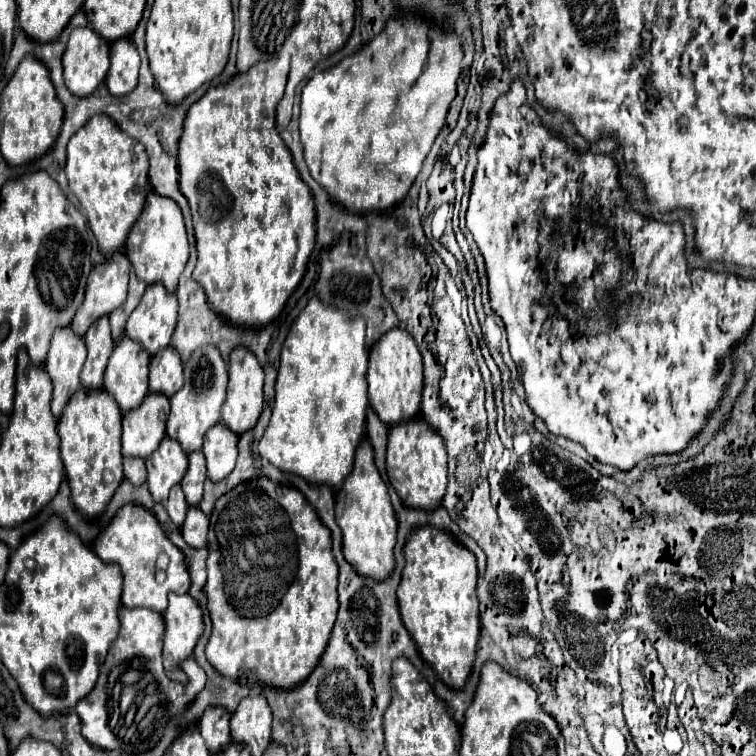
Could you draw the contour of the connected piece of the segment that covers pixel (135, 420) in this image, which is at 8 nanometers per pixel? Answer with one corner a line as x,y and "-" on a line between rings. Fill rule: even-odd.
148,394
142,406
124,412
122,454
132,458
148,458
166,436
168,414
170,402
164,394

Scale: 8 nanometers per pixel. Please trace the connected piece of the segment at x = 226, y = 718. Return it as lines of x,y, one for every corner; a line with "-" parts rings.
220,706
206,708
202,714
198,730
204,736
210,754
218,754
230,744
230,718
232,714

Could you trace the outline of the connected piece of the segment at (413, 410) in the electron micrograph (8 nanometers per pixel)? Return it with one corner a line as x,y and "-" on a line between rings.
392,328
384,338
380,338
378,344
372,346
366,378
370,386
370,406
374,408
378,418
384,420
384,424
402,424
420,414
424,386
422,356
414,338
404,328

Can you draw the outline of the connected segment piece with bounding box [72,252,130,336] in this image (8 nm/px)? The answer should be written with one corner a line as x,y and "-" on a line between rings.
116,252
110,262
102,262
92,268
84,304
78,308
72,320
72,330
78,336
84,336
90,324
94,324
100,316
110,314
126,300
128,274
130,274
130,262
120,252

